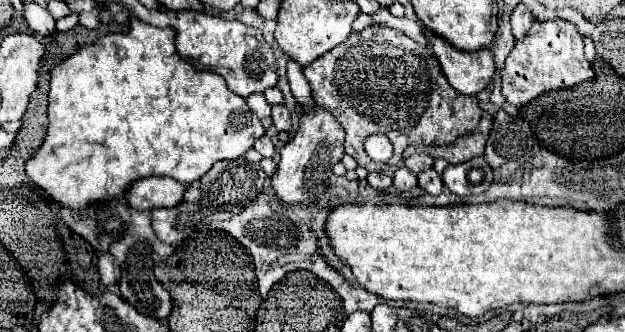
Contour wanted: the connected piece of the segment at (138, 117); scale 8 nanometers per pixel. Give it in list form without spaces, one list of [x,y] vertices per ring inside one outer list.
[[[132,17],[132,27],[130,27],[128,33],[110,33],[106,37],[100,37],[96,43],[82,47],[80,51],[76,51],[74,55],[70,55],[68,59],[64,59],[60,65],[56,65],[52,69],[52,73],[50,73],[50,93],[48,93],[48,121],[50,123],[48,123],[44,143],[26,161],[26,175],[40,189],[44,189],[56,203],[60,203],[62,207],[66,207],[70,211],[78,211],[78,213],[88,209],[92,203],[110,201],[114,197],[124,197],[124,193],[130,189],[130,185],[144,179],[144,177],[174,175],[176,181],[180,181],[184,185],[190,185],[190,183],[198,181],[204,173],[208,173],[216,161],[242,157],[254,145],[254,141],[264,135],[264,127],[262,127],[260,119],[256,117],[256,113],[250,111],[250,107],[246,105],[246,101],[242,97],[234,95],[226,87],[226,83],[220,75],[210,73],[210,71],[196,71],[190,63],[180,59],[180,55],[176,53],[176,47],[174,47],[174,31],[170,27],[168,29],[152,27],[152,25],[148,25],[148,23],[144,23],[136,17]]]

